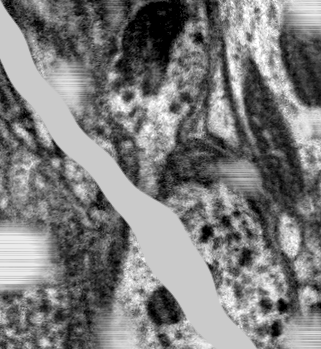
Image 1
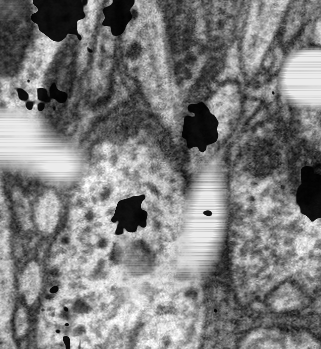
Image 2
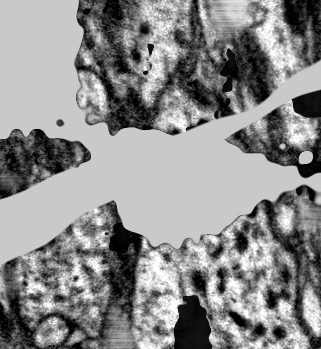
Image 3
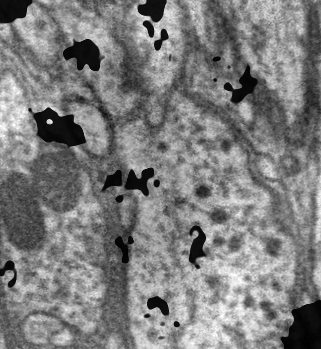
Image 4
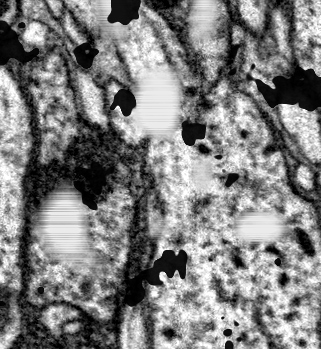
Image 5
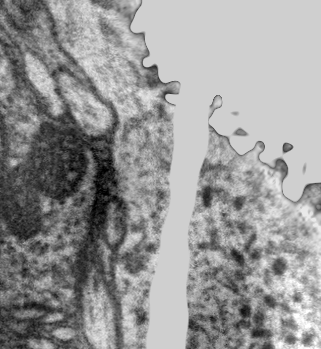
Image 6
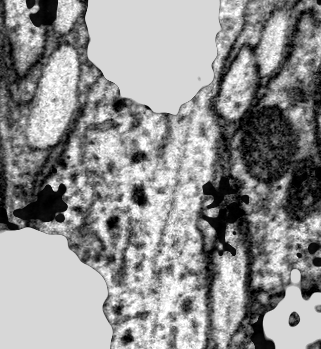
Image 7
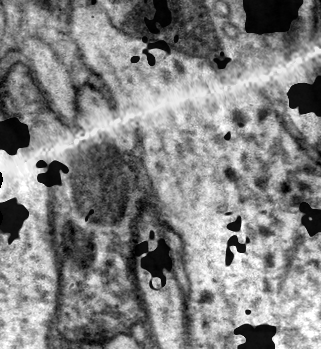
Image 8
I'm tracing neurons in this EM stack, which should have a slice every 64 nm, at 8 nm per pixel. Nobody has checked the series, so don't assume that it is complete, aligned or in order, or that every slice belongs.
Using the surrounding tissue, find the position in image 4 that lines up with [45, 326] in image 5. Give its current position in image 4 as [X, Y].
[28, 340]

